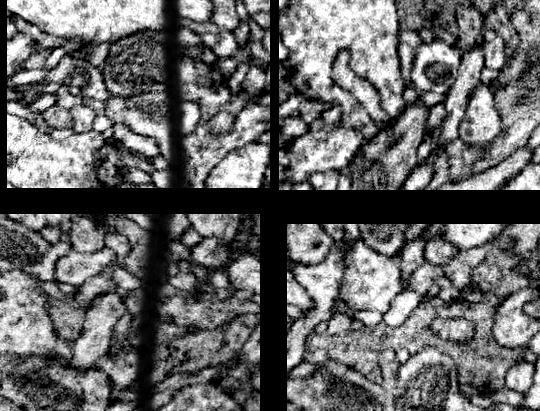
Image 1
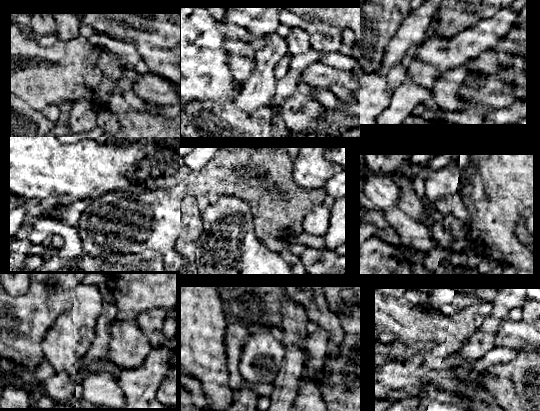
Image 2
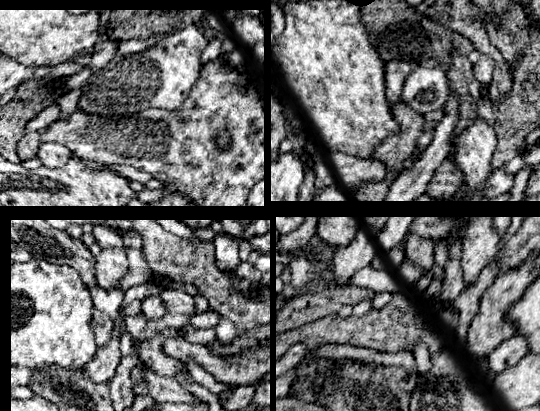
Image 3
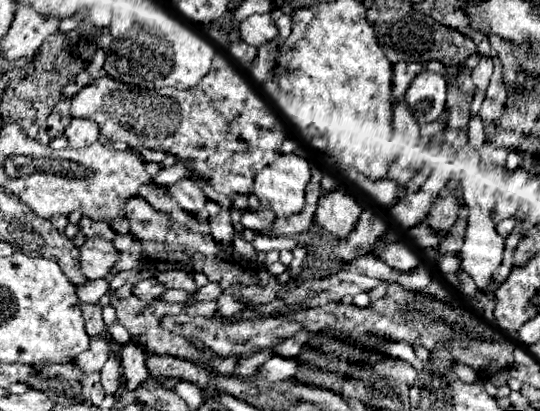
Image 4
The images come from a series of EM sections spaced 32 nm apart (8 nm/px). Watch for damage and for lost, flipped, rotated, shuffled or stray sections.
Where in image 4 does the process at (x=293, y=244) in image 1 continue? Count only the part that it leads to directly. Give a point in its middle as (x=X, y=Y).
(x=337, y=213)

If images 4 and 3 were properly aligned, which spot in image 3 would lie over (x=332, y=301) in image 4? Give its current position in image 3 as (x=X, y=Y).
(x=331, y=313)

